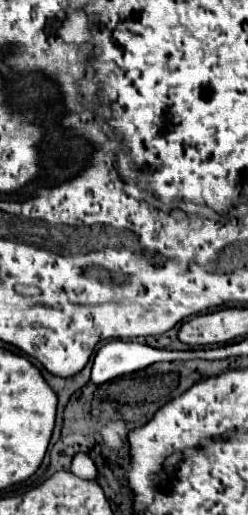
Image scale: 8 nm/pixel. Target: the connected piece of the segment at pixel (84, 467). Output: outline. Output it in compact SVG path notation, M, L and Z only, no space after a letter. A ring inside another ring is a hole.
M77 453L77 455L73 457L71 471L73 471L77 477L81 477L81 479L95 479L95 475L97 475L95 463L93 463L93 461L89 459L89 455L85 455L85 453Z

